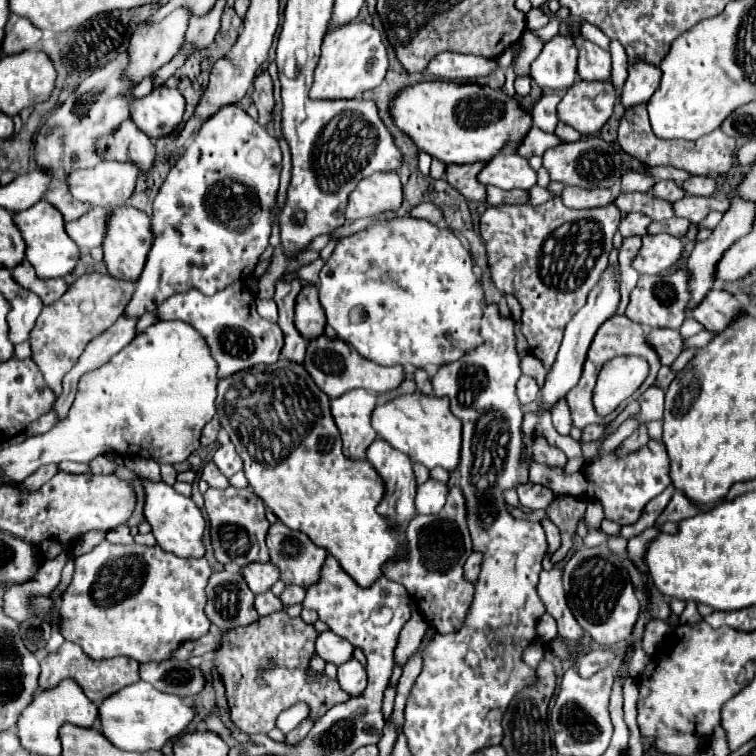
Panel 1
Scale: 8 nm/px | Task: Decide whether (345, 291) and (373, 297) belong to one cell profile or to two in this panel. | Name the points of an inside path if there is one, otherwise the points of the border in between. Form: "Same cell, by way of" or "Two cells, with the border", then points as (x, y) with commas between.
Same cell, by way of (343, 296)

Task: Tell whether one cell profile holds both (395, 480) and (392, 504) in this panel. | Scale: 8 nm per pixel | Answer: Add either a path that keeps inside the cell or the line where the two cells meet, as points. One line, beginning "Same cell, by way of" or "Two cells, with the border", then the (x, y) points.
Same cell, by way of (390, 491)

